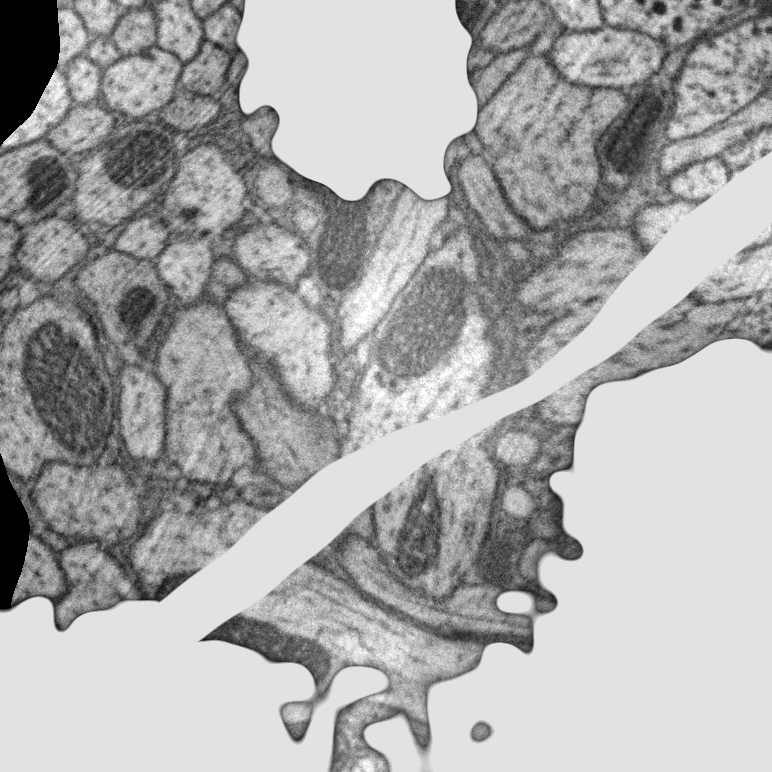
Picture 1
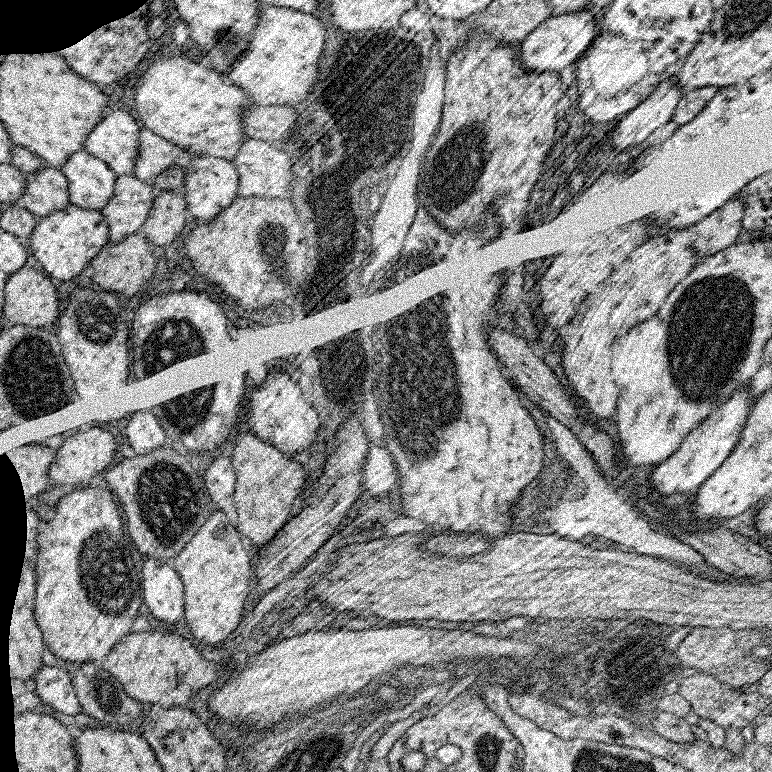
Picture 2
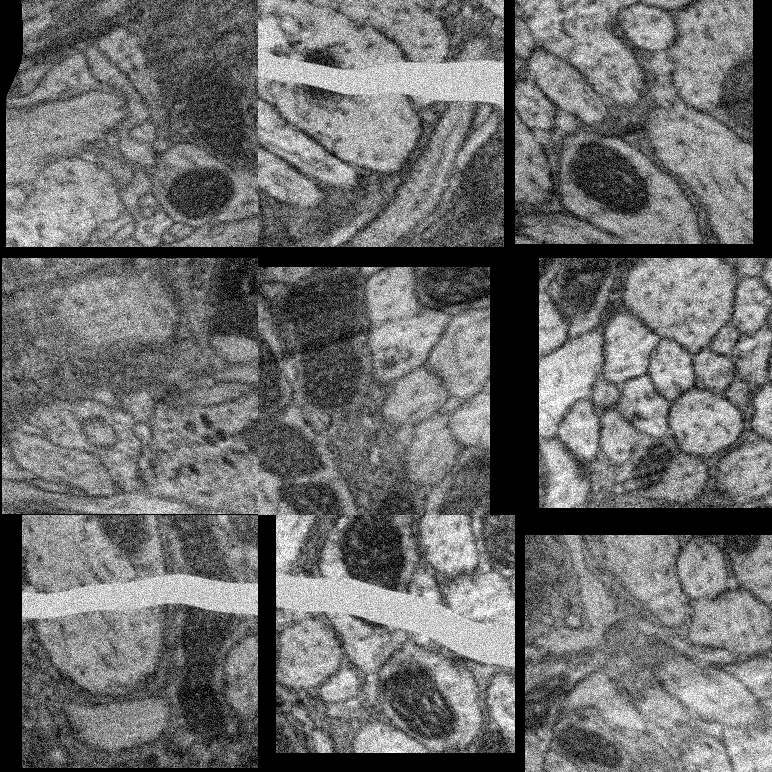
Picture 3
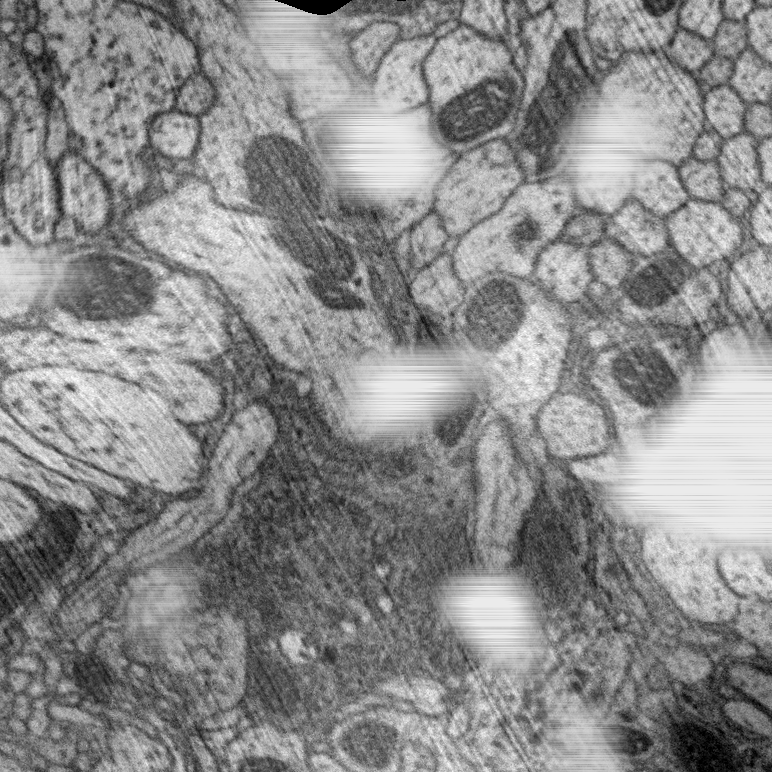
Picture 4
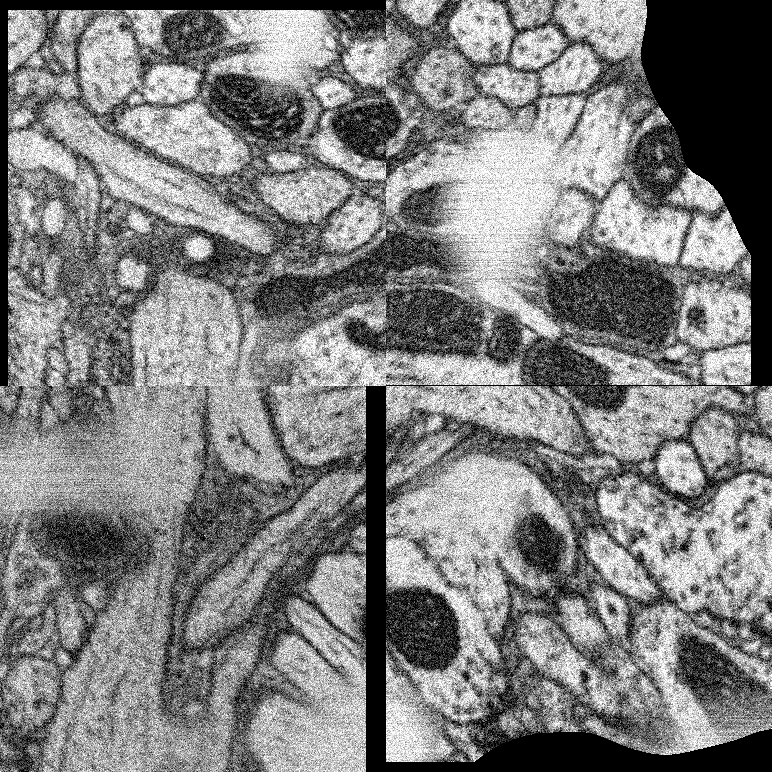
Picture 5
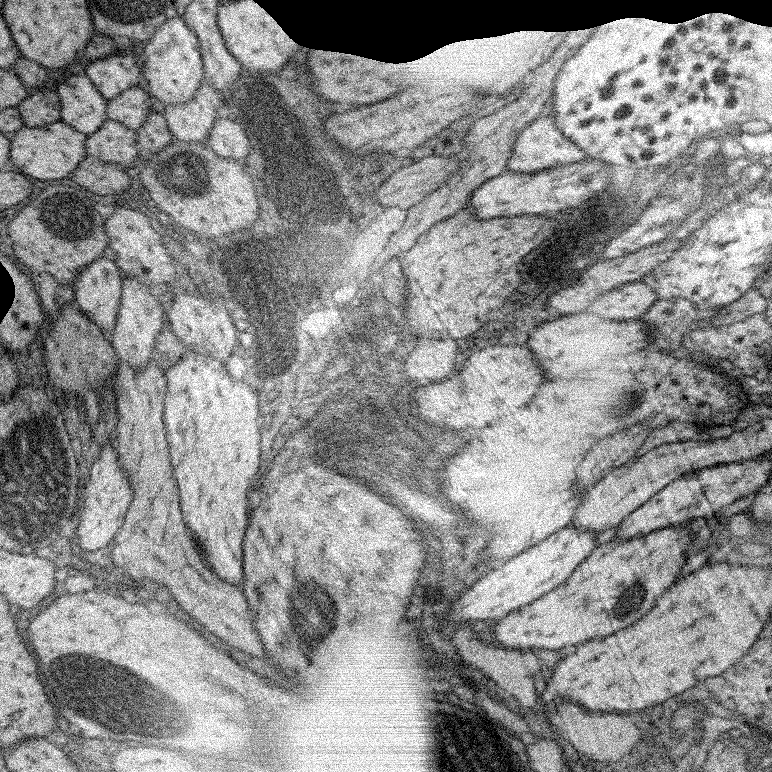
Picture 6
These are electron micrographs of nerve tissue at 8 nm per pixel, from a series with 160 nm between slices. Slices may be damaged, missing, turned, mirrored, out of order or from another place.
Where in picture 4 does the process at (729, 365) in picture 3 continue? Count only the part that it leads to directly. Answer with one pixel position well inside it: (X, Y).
(702, 181)

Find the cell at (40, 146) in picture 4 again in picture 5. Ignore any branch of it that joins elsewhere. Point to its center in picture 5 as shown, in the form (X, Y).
(614, 610)

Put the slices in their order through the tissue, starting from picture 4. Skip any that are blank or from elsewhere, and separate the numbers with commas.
4, 3, 5, 2, 1, 6

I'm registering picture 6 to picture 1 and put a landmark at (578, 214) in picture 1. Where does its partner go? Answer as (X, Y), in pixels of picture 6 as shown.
(503, 321)

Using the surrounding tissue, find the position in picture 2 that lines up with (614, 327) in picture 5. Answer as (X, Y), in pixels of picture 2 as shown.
(412, 97)

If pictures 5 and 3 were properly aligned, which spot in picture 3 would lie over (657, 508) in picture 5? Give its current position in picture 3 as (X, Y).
(627, 62)

